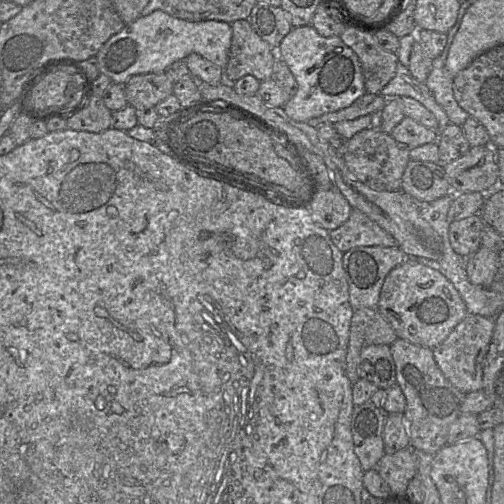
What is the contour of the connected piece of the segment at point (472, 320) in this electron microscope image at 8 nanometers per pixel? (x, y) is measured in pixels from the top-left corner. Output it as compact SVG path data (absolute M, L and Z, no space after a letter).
M467 314L441 343L431 348L434 360L444 377L463 393L482 390L483 359L487 353L493 330L494 318Z

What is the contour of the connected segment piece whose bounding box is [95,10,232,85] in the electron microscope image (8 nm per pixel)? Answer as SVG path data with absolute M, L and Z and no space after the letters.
M155 10L126 24L102 45L95 57L101 74L108 76L115 84L124 85L134 75L164 72L168 66L178 60L185 60L192 53L224 70L228 63L231 39L232 27L227 22L191 22Z

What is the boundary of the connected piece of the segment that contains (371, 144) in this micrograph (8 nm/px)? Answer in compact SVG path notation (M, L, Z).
M372 127L348 140L343 158L350 175L370 189L383 192L400 190L402 176L410 161L408 148L400 146L389 133Z

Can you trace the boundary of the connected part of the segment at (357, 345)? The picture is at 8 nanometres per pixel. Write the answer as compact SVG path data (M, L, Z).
M377 308L354 309L345 356L345 372L350 382L353 384L360 379L358 364L360 352L364 346L390 345L396 338L394 329Z

